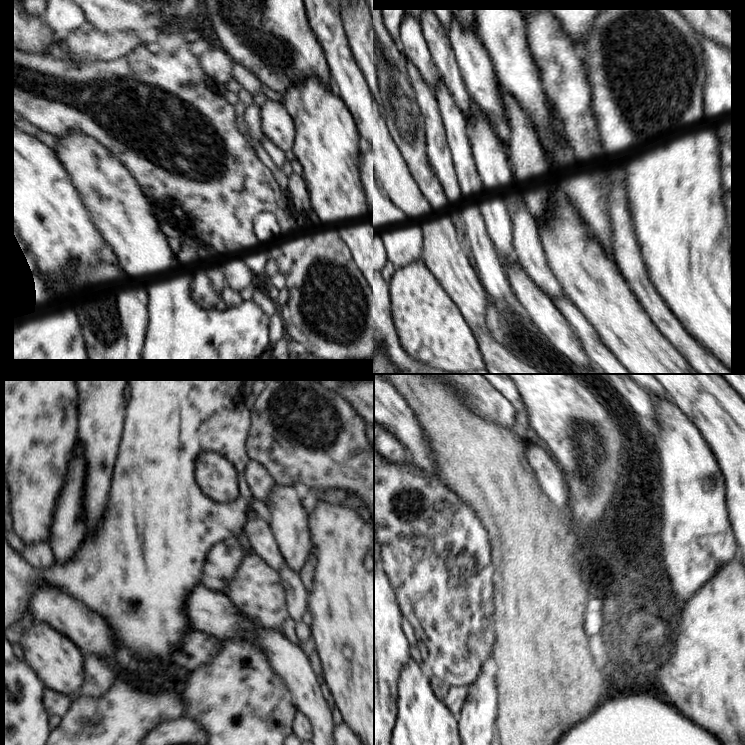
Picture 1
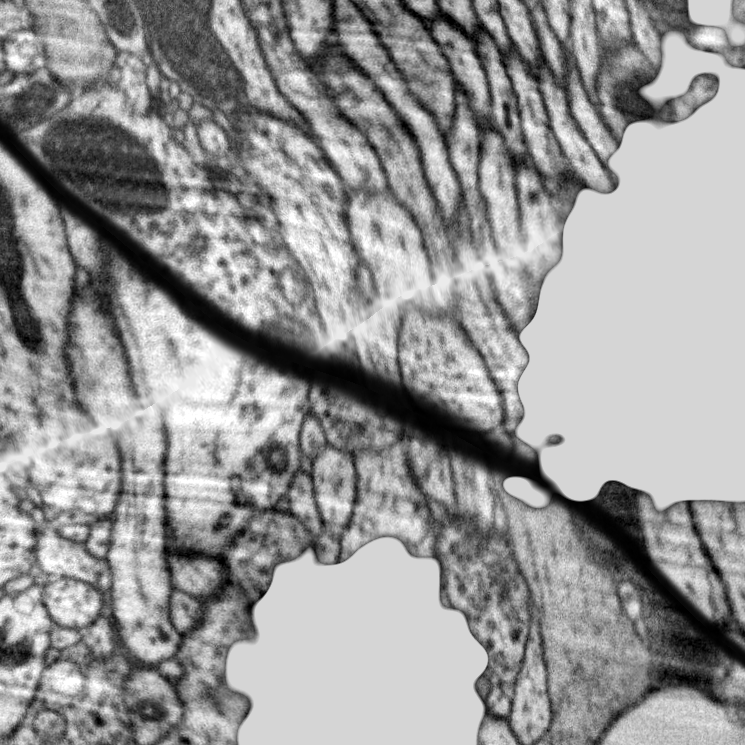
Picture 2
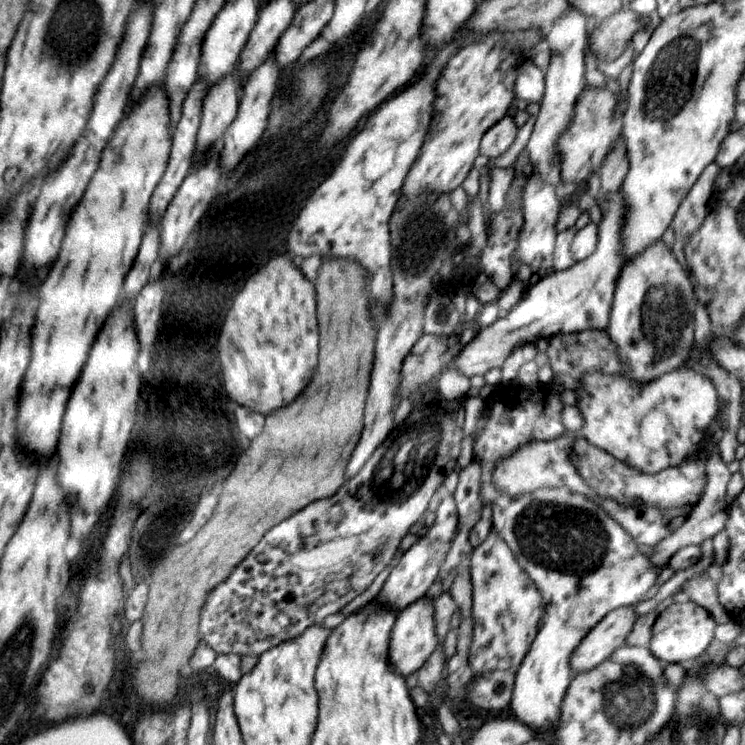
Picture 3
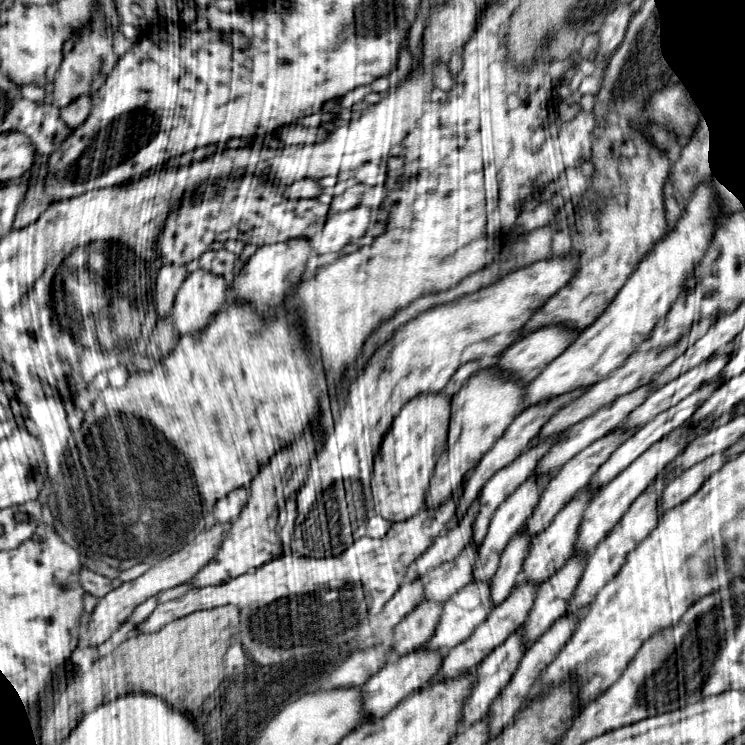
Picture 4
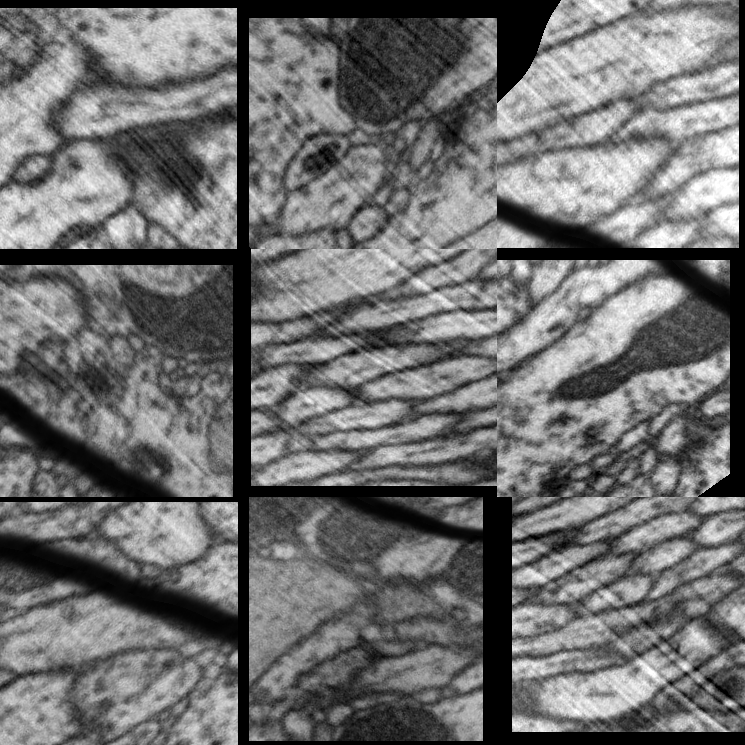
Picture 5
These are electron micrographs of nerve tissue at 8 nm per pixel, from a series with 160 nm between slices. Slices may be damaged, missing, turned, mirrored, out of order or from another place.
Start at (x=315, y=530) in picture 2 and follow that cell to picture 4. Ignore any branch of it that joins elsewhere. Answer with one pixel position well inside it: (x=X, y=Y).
(x=167, y=281)

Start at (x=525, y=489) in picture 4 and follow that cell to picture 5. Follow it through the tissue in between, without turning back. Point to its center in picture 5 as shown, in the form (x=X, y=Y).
(x=363, y=416)

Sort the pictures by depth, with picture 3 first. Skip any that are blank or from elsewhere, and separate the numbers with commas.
3, 1, 2, 5, 4

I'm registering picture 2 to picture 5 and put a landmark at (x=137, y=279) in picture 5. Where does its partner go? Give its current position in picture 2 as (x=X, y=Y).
(x=241, y=74)

